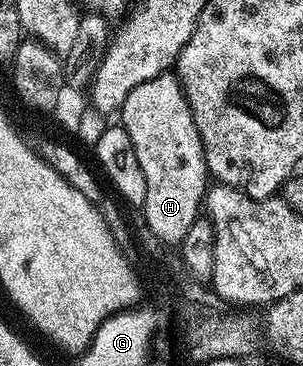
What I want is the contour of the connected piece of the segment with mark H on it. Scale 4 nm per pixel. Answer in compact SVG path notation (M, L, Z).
M167 72L152 80L144 80L144 84L136 84L132 92L128 92L128 100L124 100L120 111L120 124L132 136L132 144L136 152L136 160L140 160L140 169L144 172L146 200L144 203L144 220L161 234L162 238L175 239L188 236L188 228L200 218L204 199L208 189L208 171L206 153L202 151L200 132L196 128L196 120L190 111L186 94L182 85L173 73Z

